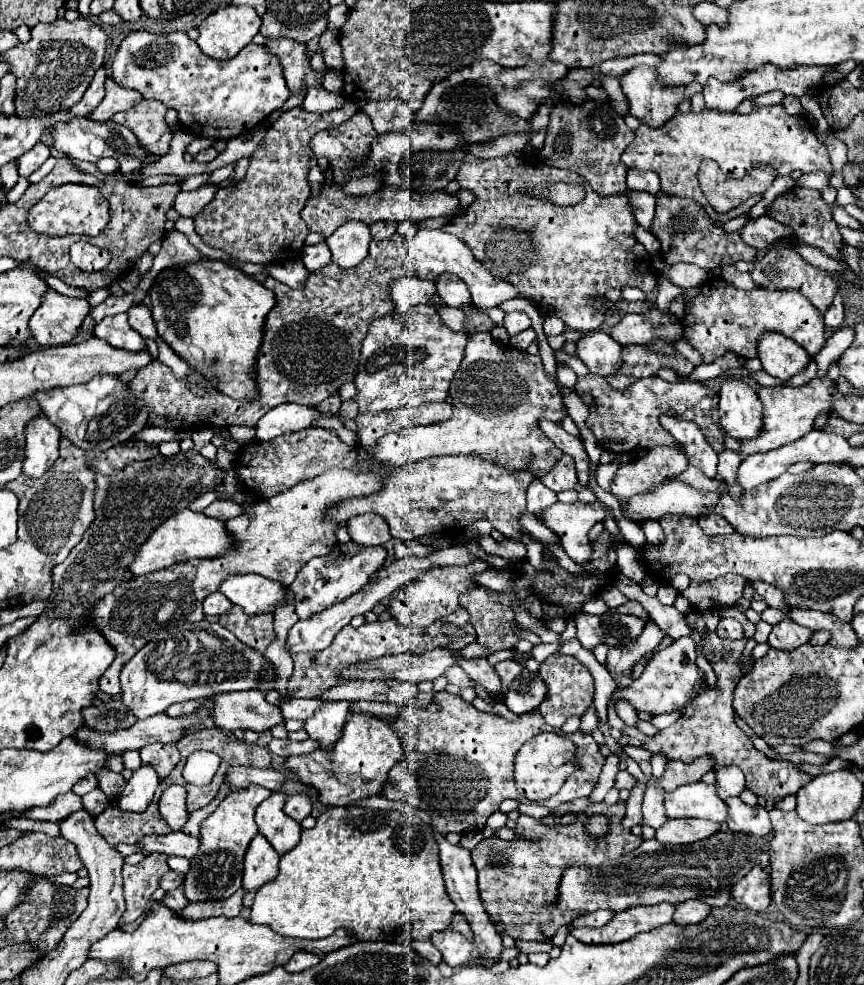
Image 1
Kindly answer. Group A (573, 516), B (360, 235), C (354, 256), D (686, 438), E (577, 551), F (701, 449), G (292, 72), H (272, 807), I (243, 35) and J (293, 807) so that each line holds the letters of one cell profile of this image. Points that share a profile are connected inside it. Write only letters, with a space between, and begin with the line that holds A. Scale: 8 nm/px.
A E
B C
D F
G
H
I
J

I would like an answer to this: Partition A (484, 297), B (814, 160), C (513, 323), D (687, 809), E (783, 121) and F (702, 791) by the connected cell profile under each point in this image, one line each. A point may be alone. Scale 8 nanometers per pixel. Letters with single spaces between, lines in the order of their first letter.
A
B E
C
D F

